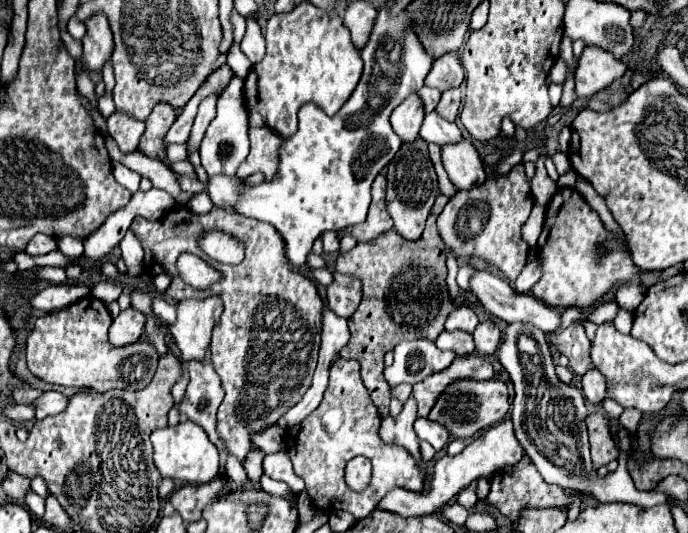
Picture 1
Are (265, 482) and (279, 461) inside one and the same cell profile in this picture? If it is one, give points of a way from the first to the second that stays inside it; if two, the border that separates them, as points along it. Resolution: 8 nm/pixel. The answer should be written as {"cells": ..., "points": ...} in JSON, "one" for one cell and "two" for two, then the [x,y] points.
{"cells":"two","points":[[263,474],[267,474],[267,476],[272,478],[272,480],[282,481],[283,483],[286,483],[296,496]]}

